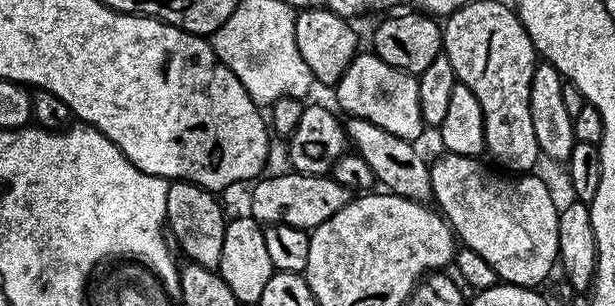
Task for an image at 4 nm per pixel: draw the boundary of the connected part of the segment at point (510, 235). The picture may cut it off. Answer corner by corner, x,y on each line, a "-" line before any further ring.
449,152
441,155
443,158
436,161
430,168
430,179
432,180
432,192
434,193
433,201
436,203
437,209
440,211
443,218
450,223
451,230
460,239
461,245
470,249
472,252
479,253
480,256
487,261
487,264
498,274
499,279
503,283
511,286
528,286
531,288
541,287
541,282
550,274
550,269
555,269
558,257
558,212
560,209
559,203
554,203
554,198
550,195
550,190
538,178
533,178
535,175
530,172
523,173
521,176
507,176
505,173
493,174
484,163
478,162
477,157
469,158
463,154
451,154

